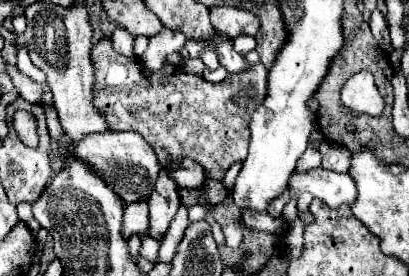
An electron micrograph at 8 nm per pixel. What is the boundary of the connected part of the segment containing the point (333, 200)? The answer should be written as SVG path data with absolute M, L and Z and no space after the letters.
M309 170L305 174L291 174L289 186L293 192L311 192L315 198L329 204L329 208L351 206L357 196L355 180L351 174L339 174L333 170Z

